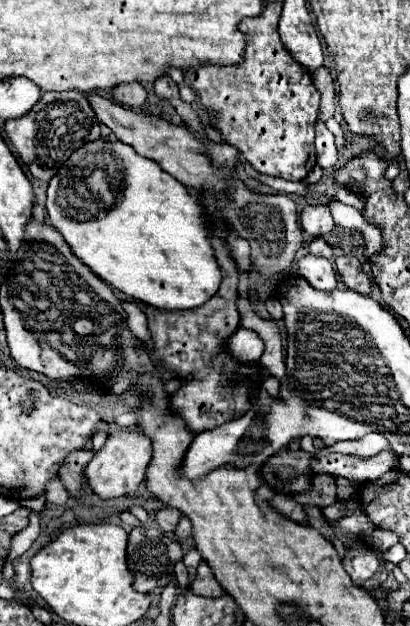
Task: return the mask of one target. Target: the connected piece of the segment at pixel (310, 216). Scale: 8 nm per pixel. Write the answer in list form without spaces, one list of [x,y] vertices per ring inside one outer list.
[[[305,206],[299,214],[299,220],[301,228],[313,238],[325,236],[333,228],[333,218],[327,206]]]

